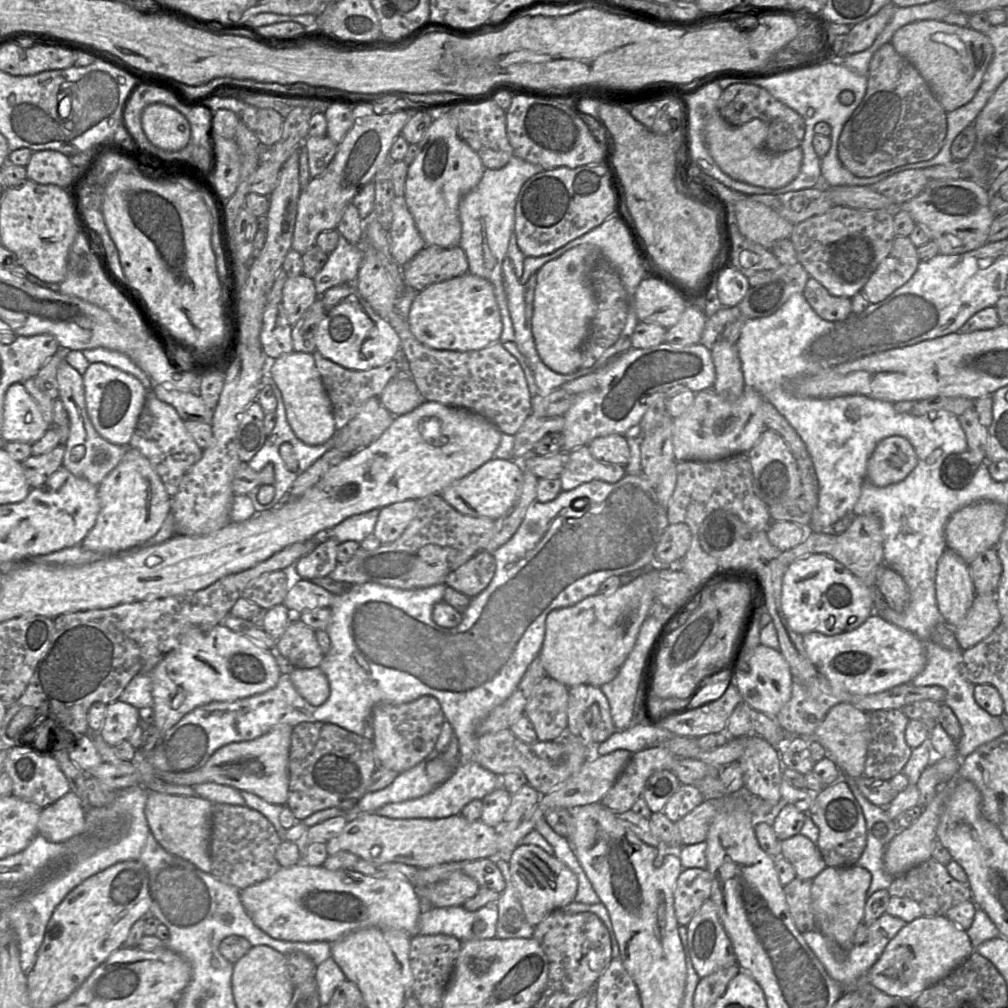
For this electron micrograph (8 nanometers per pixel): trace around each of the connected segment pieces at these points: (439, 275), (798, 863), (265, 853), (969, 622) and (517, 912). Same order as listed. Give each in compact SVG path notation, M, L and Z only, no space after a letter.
M426 246L403 266L403 276L407 289L420 292L432 284L462 276L468 270L468 259L460 246Z
M800 833L781 842L781 857L793 865L796 877L802 879L813 880L827 867L817 845Z
M213 804L210 873L219 881L240 891L260 883L280 869L276 851L281 841L272 823L258 811L246 805Z
M976 594L965 619L954 628L962 650L975 646L1001 623L996 595Z
M492 860L499 868L506 883L504 891L501 892L496 902L498 905L496 938L532 938L535 928L526 920L517 890L512 882L508 863L504 860Z

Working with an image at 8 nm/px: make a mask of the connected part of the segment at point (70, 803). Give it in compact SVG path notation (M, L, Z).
M68 792L58 801L41 810L38 835L52 843L61 843L83 832L85 808L81 800Z

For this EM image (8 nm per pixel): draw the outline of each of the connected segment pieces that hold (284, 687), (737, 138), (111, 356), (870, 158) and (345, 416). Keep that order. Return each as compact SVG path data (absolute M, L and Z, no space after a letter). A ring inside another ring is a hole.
M626 474L620 481L616 483L608 483L601 480L593 480L583 483L572 490L562 490L554 500L547 503L541 503L535 500L528 507L525 517L515 534L505 544L492 553L496 564L495 574L489 585L480 594L471 598L467 609L462 613L462 620L458 626L454 628L444 628L437 625L432 618L432 611L435 604L443 601L444 592L446 590L445 584L437 584L427 588L412 590L393 588L372 582L352 585L347 592L343 593L342 595L336 595L334 598L334 604L330 608L332 613L331 622L325 631L330 637L331 646L319 665L320 669L324 672L328 679L330 688L329 697L323 704L319 706L312 706L309 704L297 692L296 688L291 682L290 676L287 674L281 674L277 684L264 693L230 702L211 702L199 706L190 713L186 714L178 723L176 723L165 733L154 750L147 756L147 760L155 769L159 771L174 773L192 772L202 768L207 763L209 758L221 747L234 742L254 740L282 724L295 727L303 722L331 723L359 736L365 736L365 719L369 714L372 715L372 710L375 705L379 703L388 703L394 705L405 704L412 702L421 696L429 695L437 699L442 708L446 721L450 723L453 728L454 735L458 738L459 764L445 783L436 786L428 794L412 800L386 804L377 809L375 813L392 819L441 819L459 815L463 807L472 800L482 800L486 795L490 794L496 788L501 786L500 777L473 761L473 753L476 751L476 743L478 738L476 734L476 727L479 722L483 720L495 707L502 704L511 696L525 675L530 664L537 656L539 656L545 639L546 619L549 613L553 610L573 606L589 596L598 594L602 583L612 576L621 577L622 575L628 575L632 572L641 572L645 569L655 566L655 552L657 545L669 525L670 523L668 521L667 508L659 501L656 487L653 486L642 474Z
M716 112L704 127L704 142L716 164L729 177L753 186L777 189L796 178L801 168L803 152L800 147L780 154L769 152L766 149L768 131L768 124L760 119L735 127Z
M94 348L81 350L88 362L101 362L120 369L132 376L136 377L146 390L151 391L154 383L128 356L106 348Z
M891 43L884 44L871 59L866 94L840 134L838 157L842 165L857 177L870 178L899 166L932 159L940 151L945 136L946 112L930 87L913 64L899 55Z
M315 350L312 353L316 368L321 376L323 386L328 394L333 408L336 432L348 424L354 418L362 405L372 397L379 397L387 384L398 376L400 372L397 360L370 370L351 370L326 359Z

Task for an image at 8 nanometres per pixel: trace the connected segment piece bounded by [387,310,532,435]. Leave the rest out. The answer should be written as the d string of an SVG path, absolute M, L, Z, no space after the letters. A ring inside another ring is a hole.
M397 310L387 318L401 340L401 350L409 363L409 375L426 401L463 408L480 414L491 422L504 434L515 435L532 412L532 397L524 371L518 360L497 342L481 350L448 351L436 350L419 342L410 330L408 320L404 319Z

